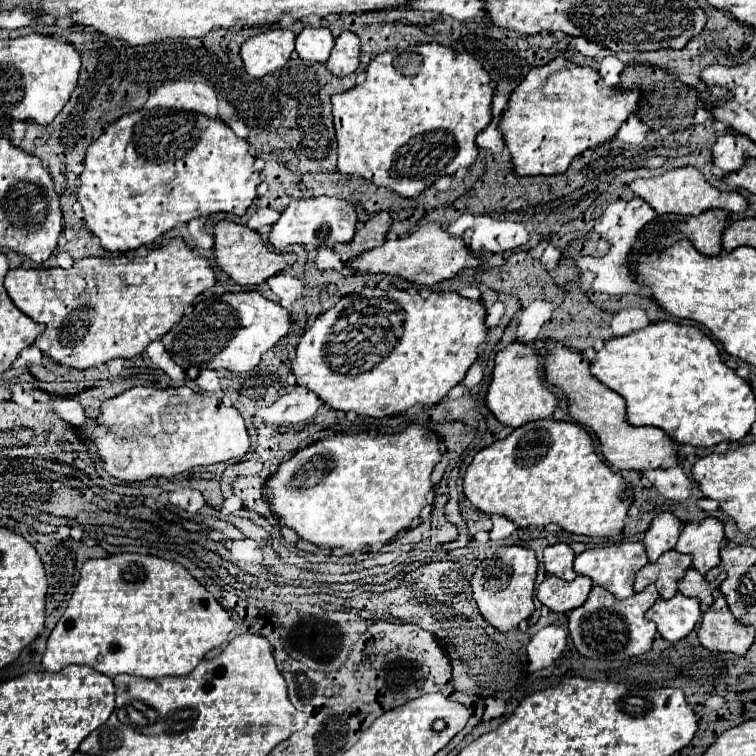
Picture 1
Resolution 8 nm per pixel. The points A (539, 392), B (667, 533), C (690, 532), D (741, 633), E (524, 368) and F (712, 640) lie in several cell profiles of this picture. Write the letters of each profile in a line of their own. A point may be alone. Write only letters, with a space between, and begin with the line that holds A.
A E
B
C
D F

